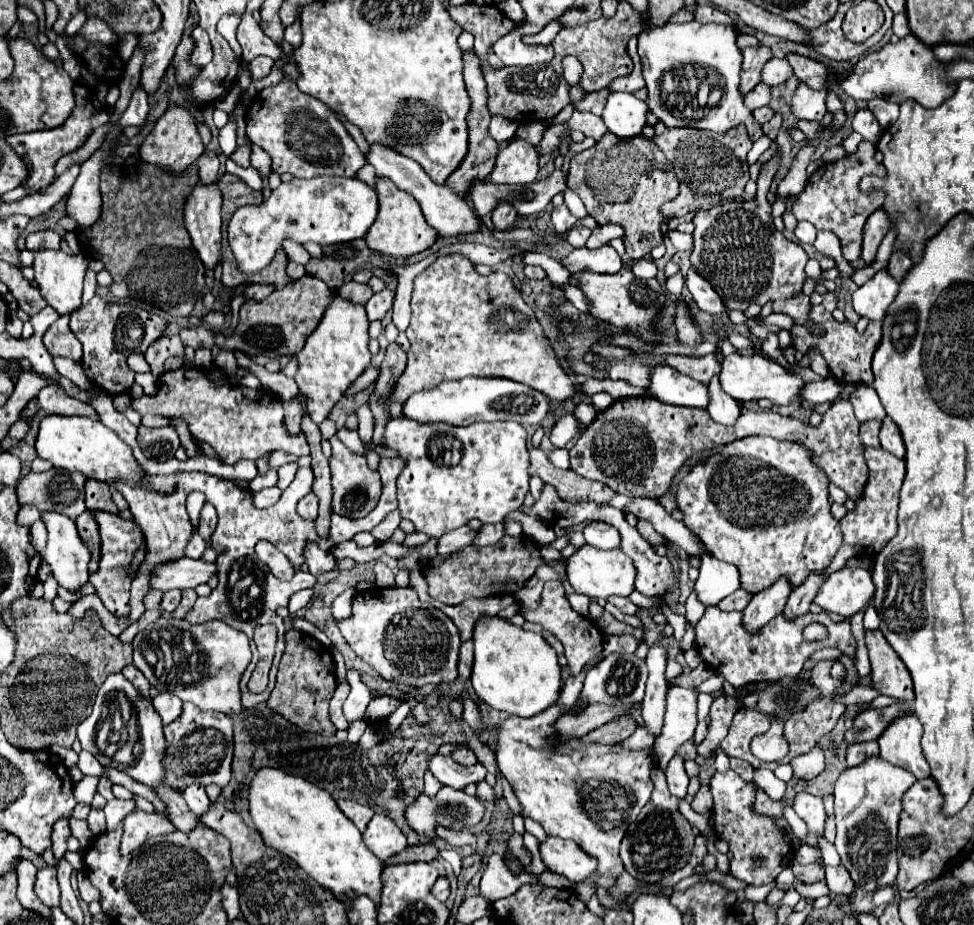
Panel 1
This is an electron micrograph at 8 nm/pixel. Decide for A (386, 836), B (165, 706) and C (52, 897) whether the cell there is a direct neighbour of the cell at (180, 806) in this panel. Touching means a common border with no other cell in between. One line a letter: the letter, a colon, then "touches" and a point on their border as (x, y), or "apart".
A: apart
B: apart
C: apart

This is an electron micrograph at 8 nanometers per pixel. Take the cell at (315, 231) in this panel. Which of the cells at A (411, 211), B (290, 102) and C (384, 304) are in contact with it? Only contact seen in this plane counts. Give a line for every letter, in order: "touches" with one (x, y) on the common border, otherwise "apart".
A: touches (377, 211)
B: touches (325, 174)
C: apart

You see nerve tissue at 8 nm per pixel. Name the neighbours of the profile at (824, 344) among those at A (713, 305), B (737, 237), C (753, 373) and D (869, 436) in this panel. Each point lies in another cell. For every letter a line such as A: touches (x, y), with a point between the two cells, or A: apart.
A: apart
B: touches (812, 321)
C: apart
D: apart

